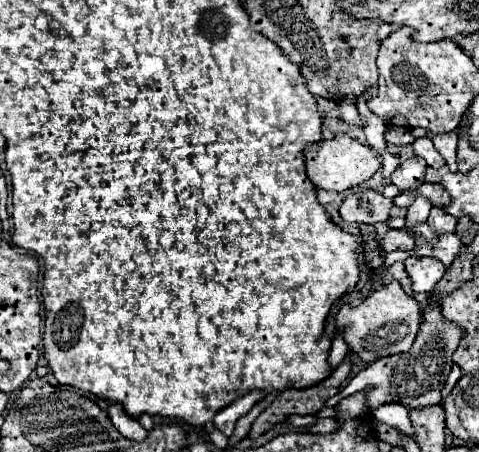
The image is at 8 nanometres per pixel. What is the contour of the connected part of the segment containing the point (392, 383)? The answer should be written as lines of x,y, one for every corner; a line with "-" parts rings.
430,301
426,305
426,311
422,315
422,325
418,331
418,339
414,341
414,345
410,347
408,353
404,355
392,355
392,357
382,357
374,363
370,363
366,369
362,369
360,373
354,375
354,379
346,385
346,389
342,389
340,393
328,399
325,406
334,407
338,404
342,397
348,397
356,391
362,391
366,387
372,387
372,391
368,393
368,407
376,409
382,403
390,403
390,401
400,401
406,407
424,407
424,405
436,405
440,403
442,395
442,387
444,381
450,373
452,367
452,351
456,349
462,331
460,327
454,327
452,323
446,323
440,317
440,301
434,303

